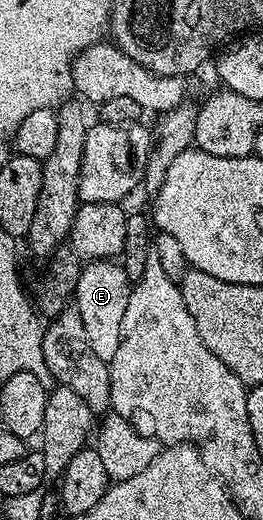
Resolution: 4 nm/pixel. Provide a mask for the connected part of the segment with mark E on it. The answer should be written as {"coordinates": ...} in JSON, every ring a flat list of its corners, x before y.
{"coordinates":[[102,260,82,265,75,305,79,316,83,316,83,329,87,331,87,340,95,356,104,362,111,361,115,352,119,352,119,331,123,328,130,289,129,277,120,261]]}

